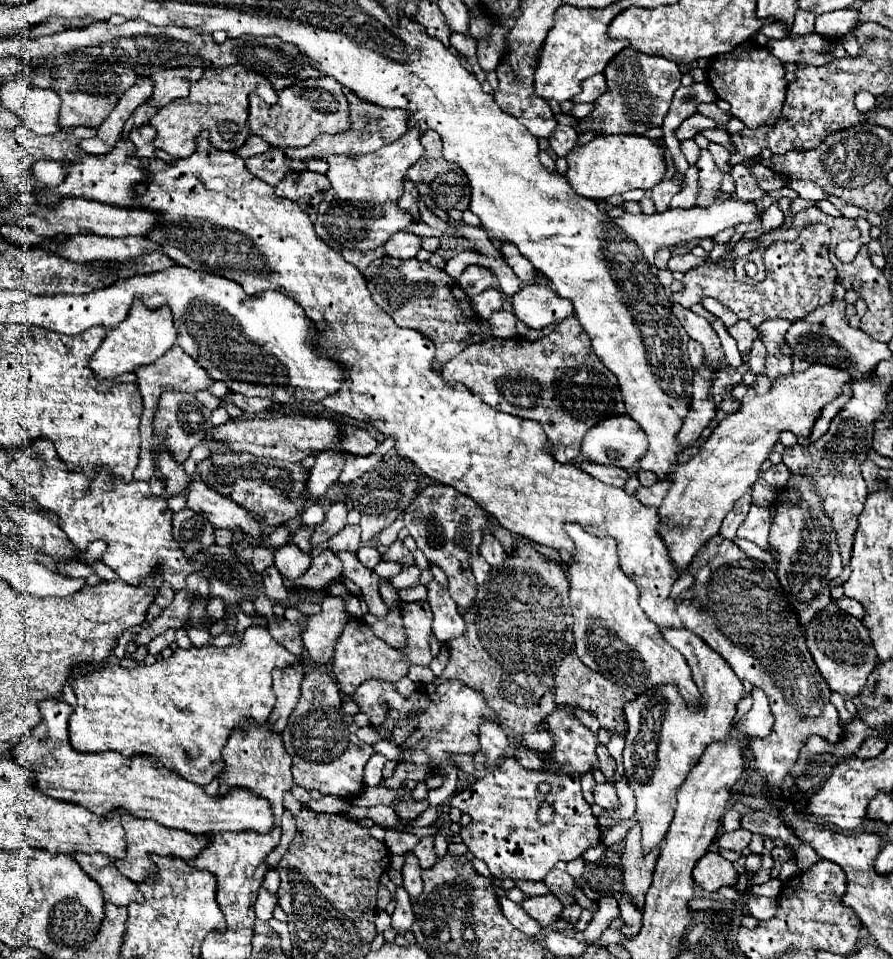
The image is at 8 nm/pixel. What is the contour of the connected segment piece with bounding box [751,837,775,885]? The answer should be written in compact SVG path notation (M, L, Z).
M767 837L765 839L765 849L763 849L763 861L761 861L761 869L755 871L751 885L761 885L767 883L771 879L771 867L773 867L773 859L771 859L771 849L773 849L773 841Z

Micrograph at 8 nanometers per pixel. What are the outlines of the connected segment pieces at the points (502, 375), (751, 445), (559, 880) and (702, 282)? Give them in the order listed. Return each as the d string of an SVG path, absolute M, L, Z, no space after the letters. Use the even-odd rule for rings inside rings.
M577 317L561 321L555 331L537 341L511 337L473 343L443 367L443 377L451 385L463 383L501 413L539 421L553 445L553 457L561 463L579 457L581 441L591 427L613 415L625 415L617 377L593 355L591 339Z
M817 363L803 373L777 379L769 395L757 395L749 389L741 399L739 411L731 413L715 427L699 455L677 467L673 487L659 507L663 521L661 537L665 539L677 567L689 565L697 549L719 533L721 521L733 509L733 503L757 481L761 463L773 451L773 445L779 441L779 433L787 429L797 437L807 437L823 405L833 401L847 381L847 373Z
M559 869L549 871L549 875L545 875L543 883L545 883L545 885L549 887L549 891L555 893L555 895L559 895L559 893L571 893L581 907L587 907L587 909L591 909L591 911L597 909L597 903L591 901L591 899L587 899L587 897L583 895L583 891L575 887L573 877L571 877L569 873L565 873L565 871L559 871Z
M821 223L809 225L793 243L777 241L769 245L763 253L763 263L767 267L767 277L757 285L739 283L733 275L733 269L719 267L713 263L699 265L685 273L683 289L673 293L671 301L681 303L681 307L691 307L699 303L703 295L715 297L721 305L731 309L739 319L749 321L753 327L759 327L767 319L801 319L807 313L815 311L815 307L825 305L833 299L833 289L837 283L837 269L829 259L829 229Z

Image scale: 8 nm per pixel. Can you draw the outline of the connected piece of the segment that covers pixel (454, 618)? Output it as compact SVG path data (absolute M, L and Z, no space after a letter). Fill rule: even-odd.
M435 579L427 585L427 601L433 611L433 631L439 641L457 639L457 635L465 633L465 621L457 613L449 591Z

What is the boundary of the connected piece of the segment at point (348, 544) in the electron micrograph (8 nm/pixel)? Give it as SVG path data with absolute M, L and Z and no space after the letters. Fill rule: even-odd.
M345 525L335 537L327 541L333 553L339 551L357 551L361 547L361 527L359 525Z

